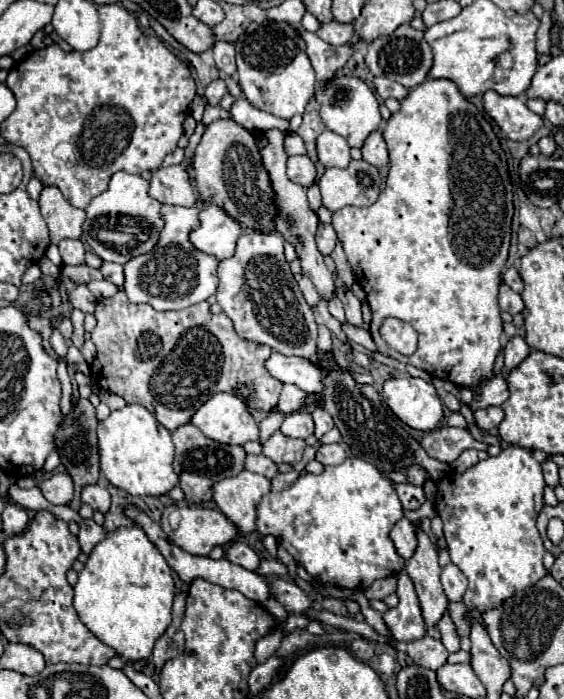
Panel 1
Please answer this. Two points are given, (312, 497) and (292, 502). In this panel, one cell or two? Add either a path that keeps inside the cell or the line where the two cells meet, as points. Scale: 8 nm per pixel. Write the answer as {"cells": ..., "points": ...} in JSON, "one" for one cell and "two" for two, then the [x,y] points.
{"cells":"one","points":[[302,504]]}

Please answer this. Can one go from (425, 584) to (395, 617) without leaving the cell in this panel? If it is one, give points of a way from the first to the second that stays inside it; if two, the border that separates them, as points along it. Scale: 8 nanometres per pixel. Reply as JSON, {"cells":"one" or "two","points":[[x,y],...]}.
{"cells":"two","points":[[404,571],[414,583],[422,616],[427,626]]}

